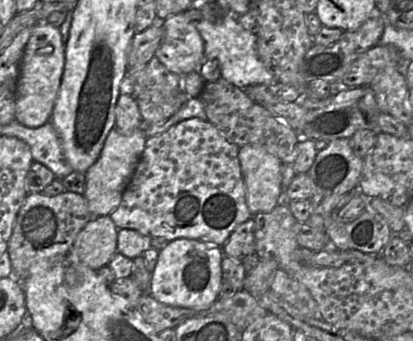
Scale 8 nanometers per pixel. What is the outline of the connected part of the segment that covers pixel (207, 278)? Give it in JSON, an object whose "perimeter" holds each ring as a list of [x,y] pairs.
{"perimeter":[[[180,238],[169,241],[159,251],[157,263],[152,272],[150,295],[157,301],[175,307],[202,312],[218,299],[222,282],[222,247],[201,240]]]}

